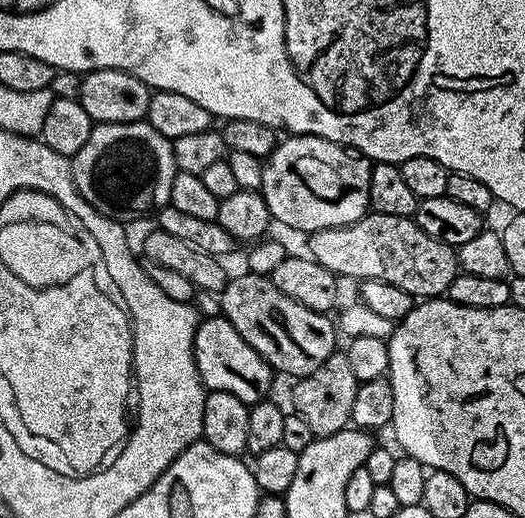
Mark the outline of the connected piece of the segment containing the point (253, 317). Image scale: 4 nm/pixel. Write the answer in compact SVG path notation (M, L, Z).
M244 273L226 282L219 293L221 314L259 353L266 359L274 372L292 377L300 377L307 373L315 373L327 357L338 350L339 331L334 320L328 314L307 309L307 305L299 305L299 301L291 301L291 297L283 297L279 289L264 275Z

